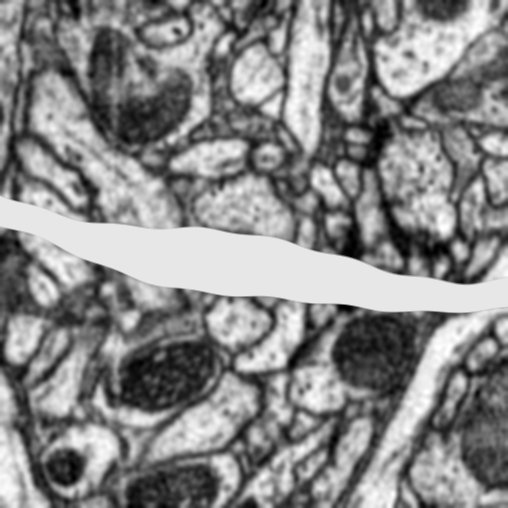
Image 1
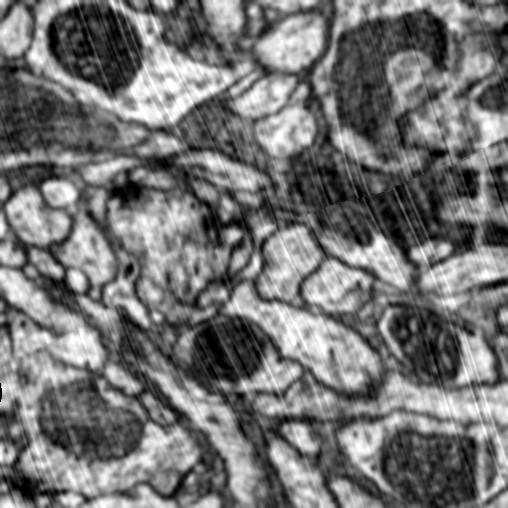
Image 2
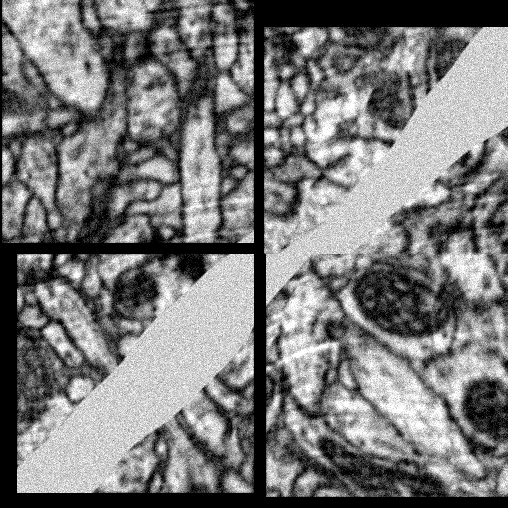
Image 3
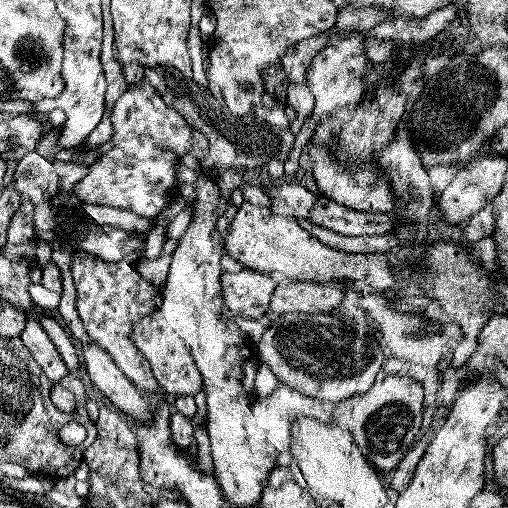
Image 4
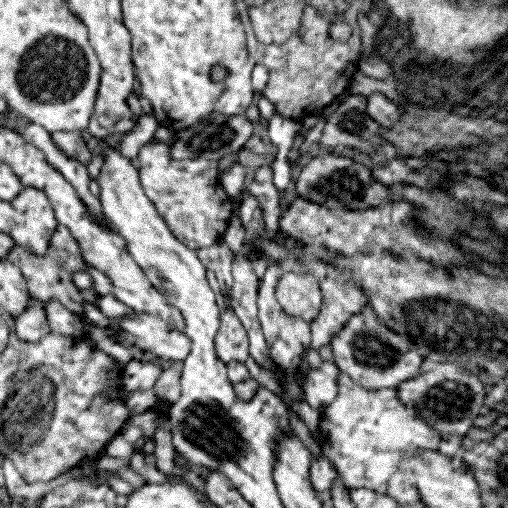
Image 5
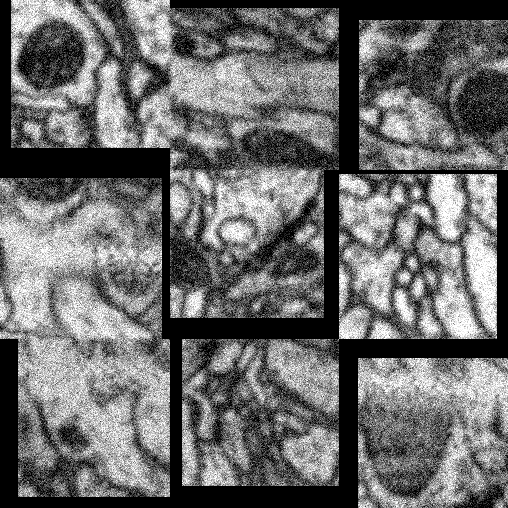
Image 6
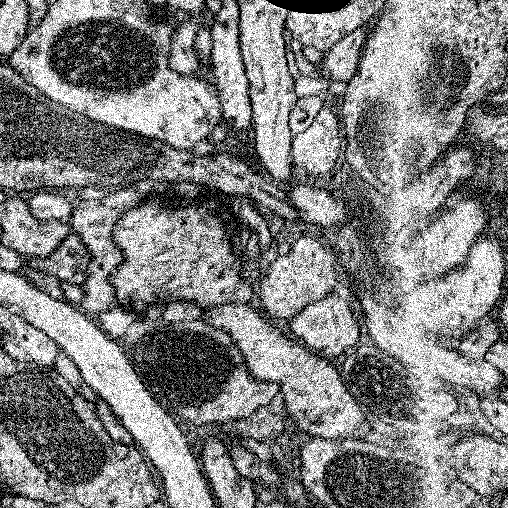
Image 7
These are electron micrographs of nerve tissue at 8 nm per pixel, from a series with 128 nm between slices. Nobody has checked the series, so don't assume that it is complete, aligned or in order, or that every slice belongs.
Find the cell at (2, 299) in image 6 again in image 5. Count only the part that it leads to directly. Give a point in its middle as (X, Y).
(323, 474)

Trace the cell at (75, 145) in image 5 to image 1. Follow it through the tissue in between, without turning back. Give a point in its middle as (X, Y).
(461, 148)

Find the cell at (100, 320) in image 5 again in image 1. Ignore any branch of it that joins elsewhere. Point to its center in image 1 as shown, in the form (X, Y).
(440, 264)

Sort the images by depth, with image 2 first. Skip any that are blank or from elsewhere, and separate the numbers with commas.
2, 7, 1, 3, 4, 6, 5

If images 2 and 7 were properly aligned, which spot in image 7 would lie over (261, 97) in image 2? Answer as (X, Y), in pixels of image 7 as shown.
(286, 113)

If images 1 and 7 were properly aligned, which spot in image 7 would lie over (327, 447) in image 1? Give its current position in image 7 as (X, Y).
(233, 449)

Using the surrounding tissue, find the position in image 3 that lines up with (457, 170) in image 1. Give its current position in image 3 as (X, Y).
(44, 191)

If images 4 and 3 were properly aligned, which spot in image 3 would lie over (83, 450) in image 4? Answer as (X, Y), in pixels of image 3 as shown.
(154, 472)

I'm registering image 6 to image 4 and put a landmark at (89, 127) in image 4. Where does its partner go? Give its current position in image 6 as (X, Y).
(123, 117)

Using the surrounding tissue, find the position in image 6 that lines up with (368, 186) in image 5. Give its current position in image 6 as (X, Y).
(192, 37)

